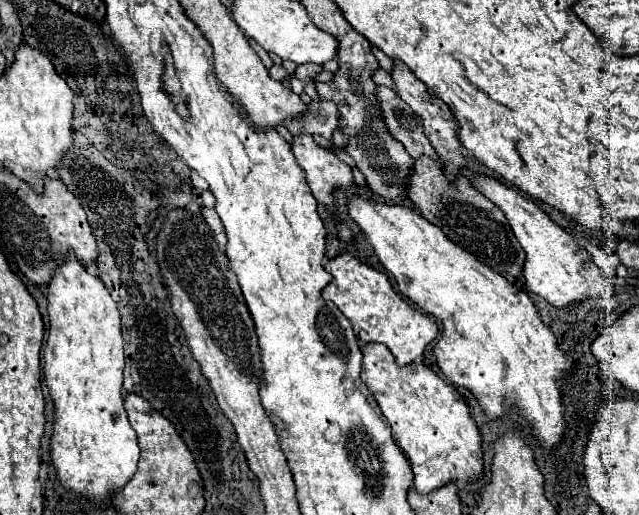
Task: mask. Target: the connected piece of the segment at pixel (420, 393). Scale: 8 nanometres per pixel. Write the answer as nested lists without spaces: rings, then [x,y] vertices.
[[[363,344],[361,380],[371,388],[383,416],[389,420],[397,446],[407,456],[419,494],[429,494],[451,482],[473,482],[483,474],[481,436],[463,396],[425,364],[399,368],[383,344]]]

